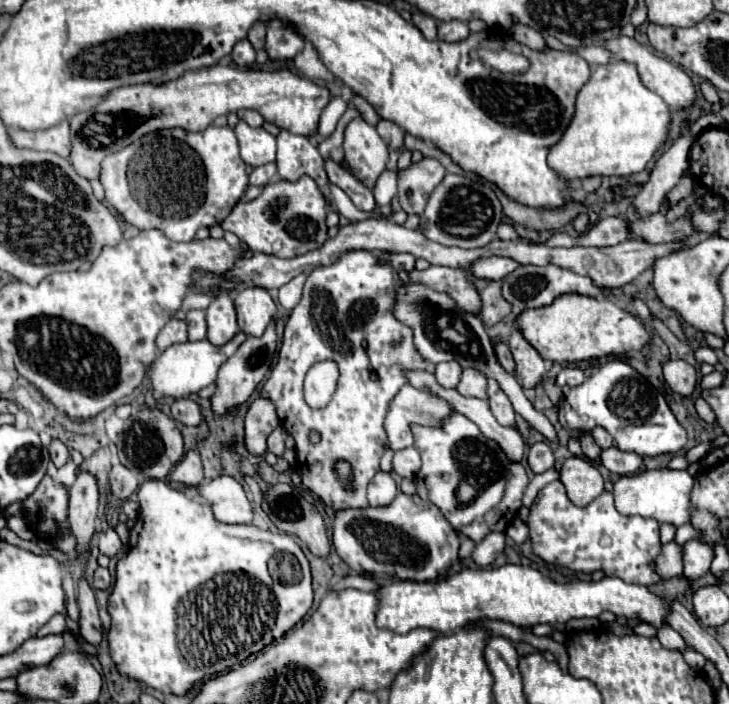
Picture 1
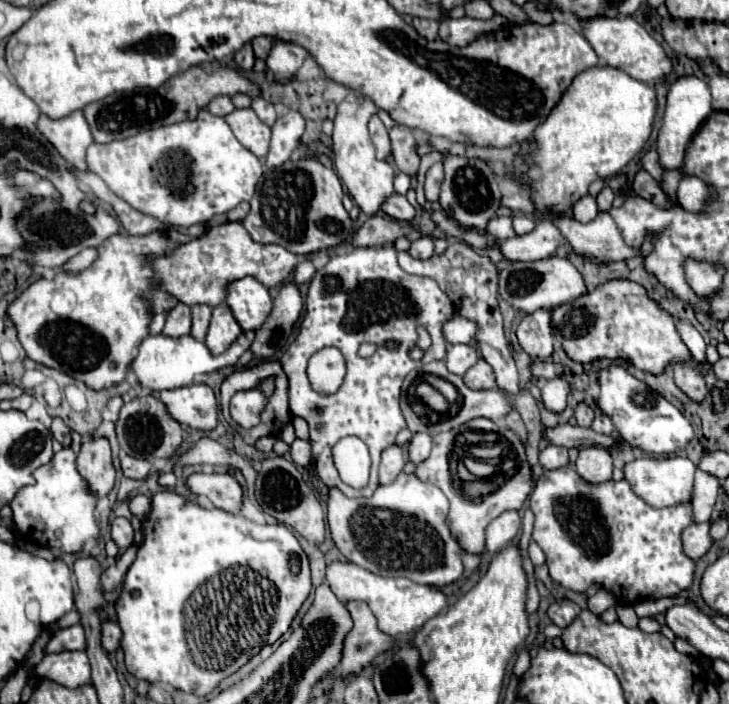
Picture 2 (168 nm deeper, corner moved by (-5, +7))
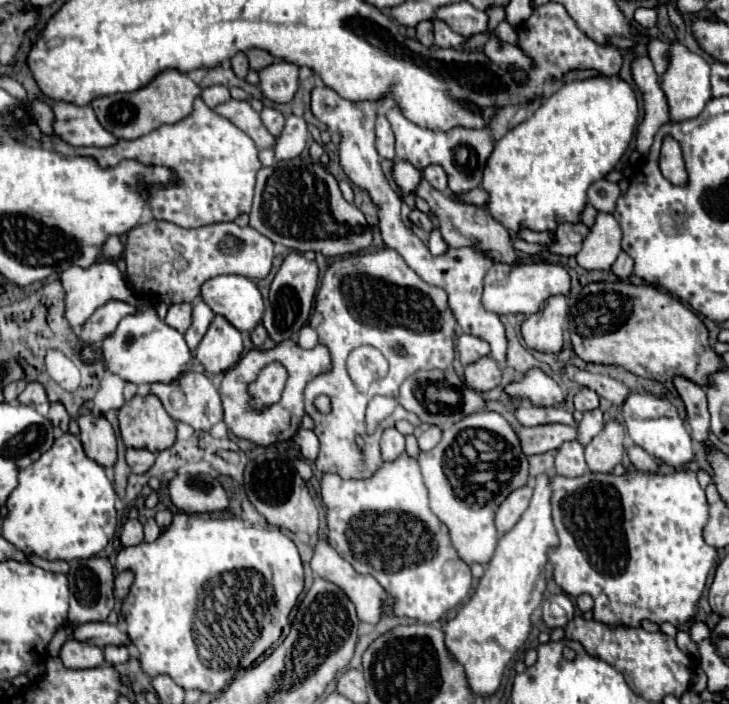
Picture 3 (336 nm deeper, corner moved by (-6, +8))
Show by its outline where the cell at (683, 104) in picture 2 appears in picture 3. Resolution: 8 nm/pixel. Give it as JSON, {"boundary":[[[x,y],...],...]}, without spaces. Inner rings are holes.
{"boundary":[[[673,42],[669,46],[669,68],[663,74],[661,88],[665,92],[667,104],[669,104],[669,122],[673,120],[689,120],[689,116],[697,116],[701,108],[711,100],[711,84],[709,84],[709,62],[689,52],[685,46]]]}

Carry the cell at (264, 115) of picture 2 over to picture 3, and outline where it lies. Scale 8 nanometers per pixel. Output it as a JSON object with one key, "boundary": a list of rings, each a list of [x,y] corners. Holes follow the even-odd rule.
{"boundary":[[[263,108],[261,110],[261,120],[265,124],[265,128],[273,134],[273,136],[279,136],[281,130],[283,130],[283,124],[285,124],[285,118],[279,110],[275,108]]]}

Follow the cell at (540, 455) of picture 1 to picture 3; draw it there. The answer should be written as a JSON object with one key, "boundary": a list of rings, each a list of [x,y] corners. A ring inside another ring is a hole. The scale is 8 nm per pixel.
{"boundary":[[[573,440],[573,442],[565,442],[555,456],[555,472],[567,478],[575,478],[587,472],[587,464],[583,458],[583,446]]]}

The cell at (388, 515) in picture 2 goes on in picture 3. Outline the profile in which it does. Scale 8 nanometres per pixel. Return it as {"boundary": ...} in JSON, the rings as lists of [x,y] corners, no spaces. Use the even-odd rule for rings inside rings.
{"boundary":[[[403,454],[395,462],[383,462],[383,466],[363,482],[343,480],[337,474],[325,474],[321,480],[321,498],[327,506],[329,544],[335,546],[339,556],[345,558],[357,572],[371,574],[391,596],[397,598],[393,608],[397,616],[437,622],[453,606],[467,600],[473,580],[469,564],[457,556],[445,524],[431,512],[429,490],[425,488],[415,458]]]}

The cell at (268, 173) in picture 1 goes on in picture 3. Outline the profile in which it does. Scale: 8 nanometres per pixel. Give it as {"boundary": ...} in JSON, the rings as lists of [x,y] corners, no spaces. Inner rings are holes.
{"boundary":[[[295,114],[287,116],[281,136],[275,138],[275,146],[273,146],[275,158],[277,160],[297,158],[307,144],[307,134],[309,134],[307,122],[301,116],[295,116]]]}

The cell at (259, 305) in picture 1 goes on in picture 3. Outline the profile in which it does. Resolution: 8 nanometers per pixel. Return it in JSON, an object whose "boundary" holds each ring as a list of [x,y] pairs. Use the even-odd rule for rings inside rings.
{"boundary":[[[215,276],[201,286],[201,298],[239,332],[251,332],[265,312],[259,288],[245,276]]]}

